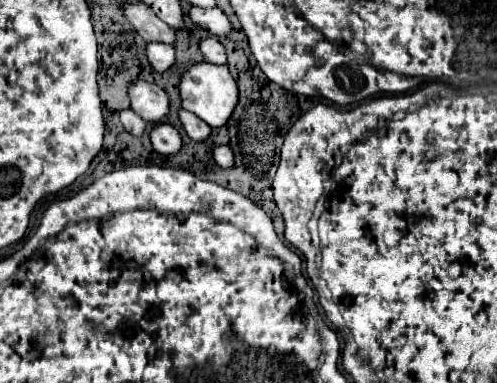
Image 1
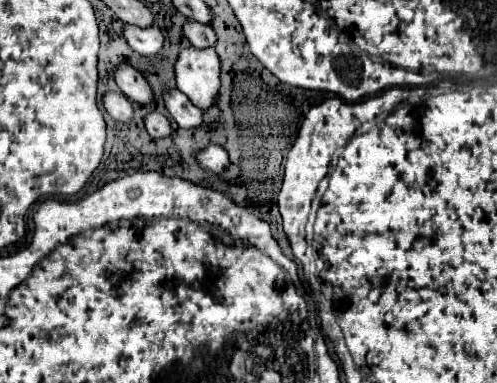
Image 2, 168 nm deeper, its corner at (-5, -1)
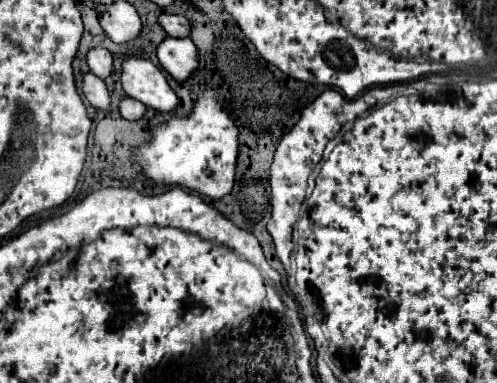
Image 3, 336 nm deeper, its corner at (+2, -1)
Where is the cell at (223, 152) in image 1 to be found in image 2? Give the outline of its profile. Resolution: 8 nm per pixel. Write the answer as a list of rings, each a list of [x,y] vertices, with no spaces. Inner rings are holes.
[[[209,144],[205,150],[201,150],[197,154],[197,160],[205,170],[211,170],[215,174],[221,174],[229,166],[227,152],[221,146],[215,146],[215,144]]]

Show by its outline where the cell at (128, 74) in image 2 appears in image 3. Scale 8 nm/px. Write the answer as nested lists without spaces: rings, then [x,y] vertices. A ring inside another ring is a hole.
[[[90,48],[86,54],[86,62],[92,74],[106,78],[112,72],[112,54],[106,48]]]

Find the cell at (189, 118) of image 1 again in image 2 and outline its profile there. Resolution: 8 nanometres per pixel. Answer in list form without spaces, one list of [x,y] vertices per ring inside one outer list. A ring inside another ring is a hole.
[[[177,88],[167,90],[163,98],[165,98],[165,106],[167,106],[171,118],[181,128],[199,128],[199,126],[203,126],[203,112],[197,106],[193,106],[193,102],[183,92],[179,92]]]

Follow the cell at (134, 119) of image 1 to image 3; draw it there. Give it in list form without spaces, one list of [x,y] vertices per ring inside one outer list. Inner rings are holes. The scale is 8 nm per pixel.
[[[84,74],[82,78],[82,92],[86,100],[96,108],[96,110],[108,110],[110,108],[110,94],[102,78],[94,74]]]

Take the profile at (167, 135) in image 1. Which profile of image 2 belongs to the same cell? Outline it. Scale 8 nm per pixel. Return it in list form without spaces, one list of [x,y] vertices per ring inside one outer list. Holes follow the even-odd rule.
[[[151,112],[145,116],[145,128],[151,134],[151,138],[167,138],[171,134],[171,122],[167,120],[167,116],[159,114],[159,112]]]

